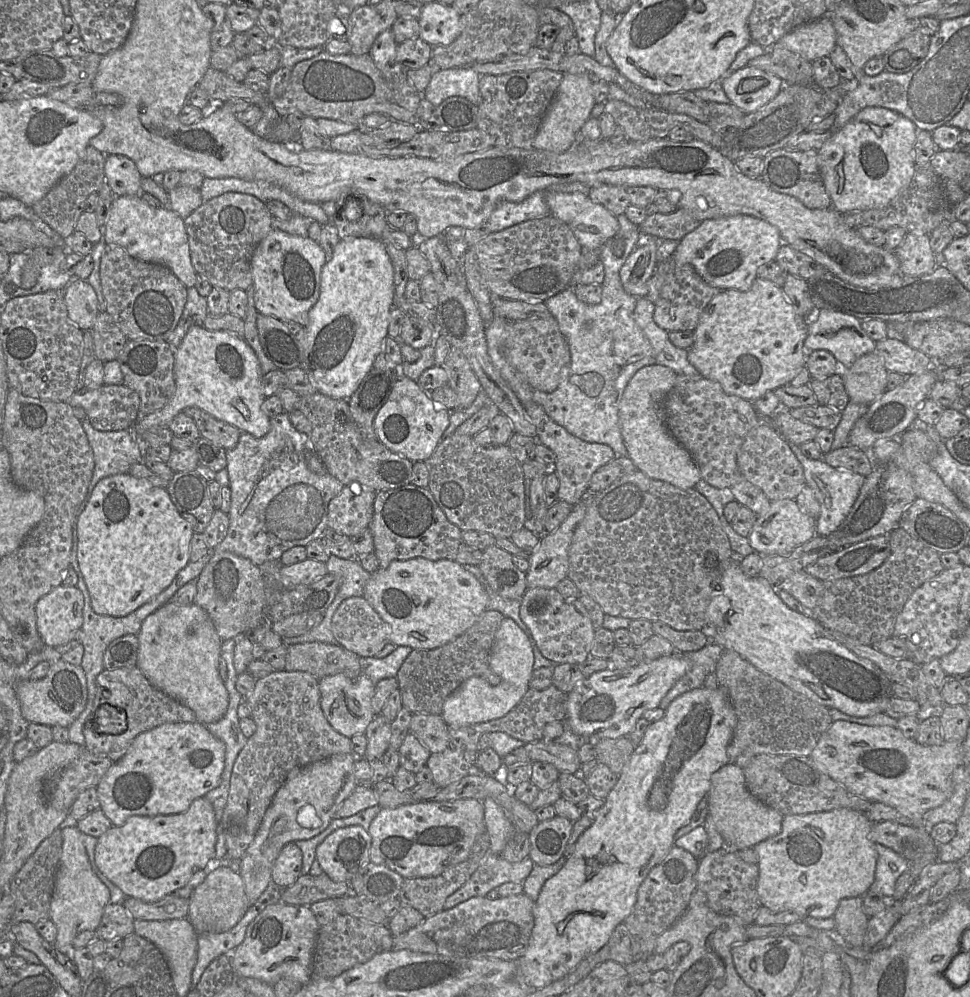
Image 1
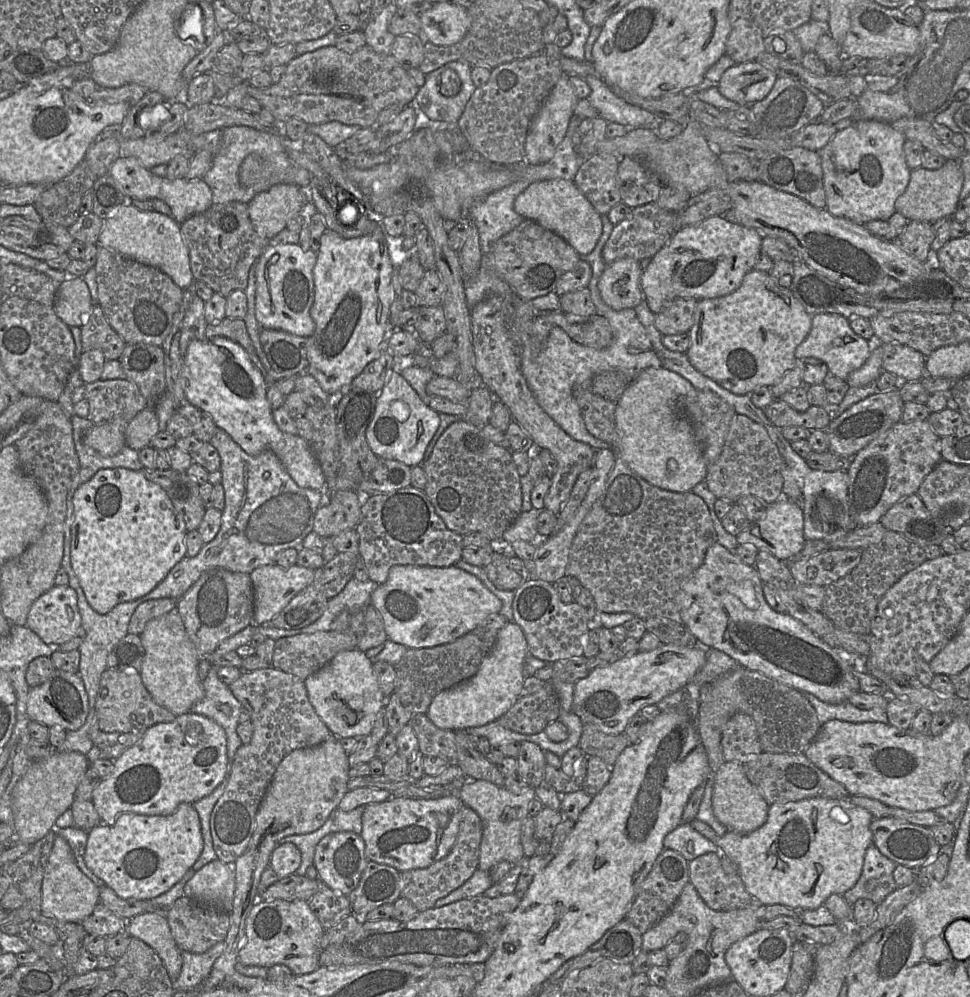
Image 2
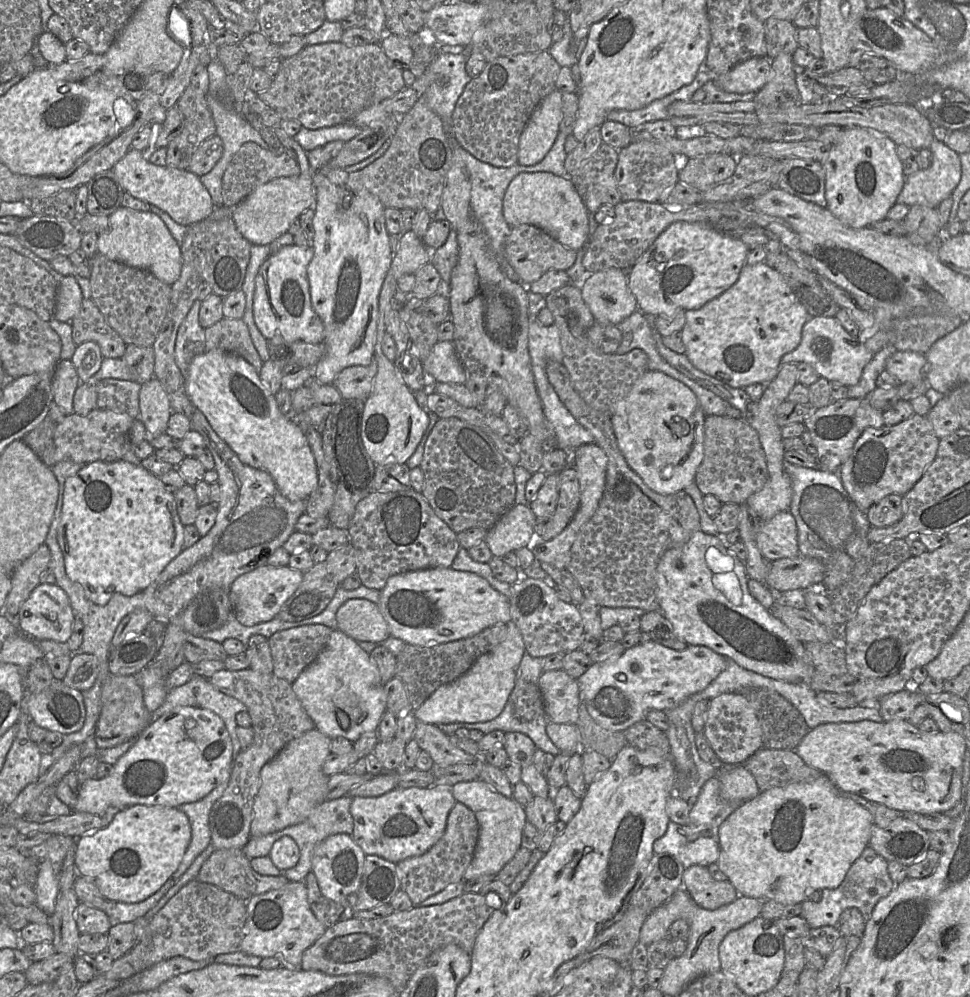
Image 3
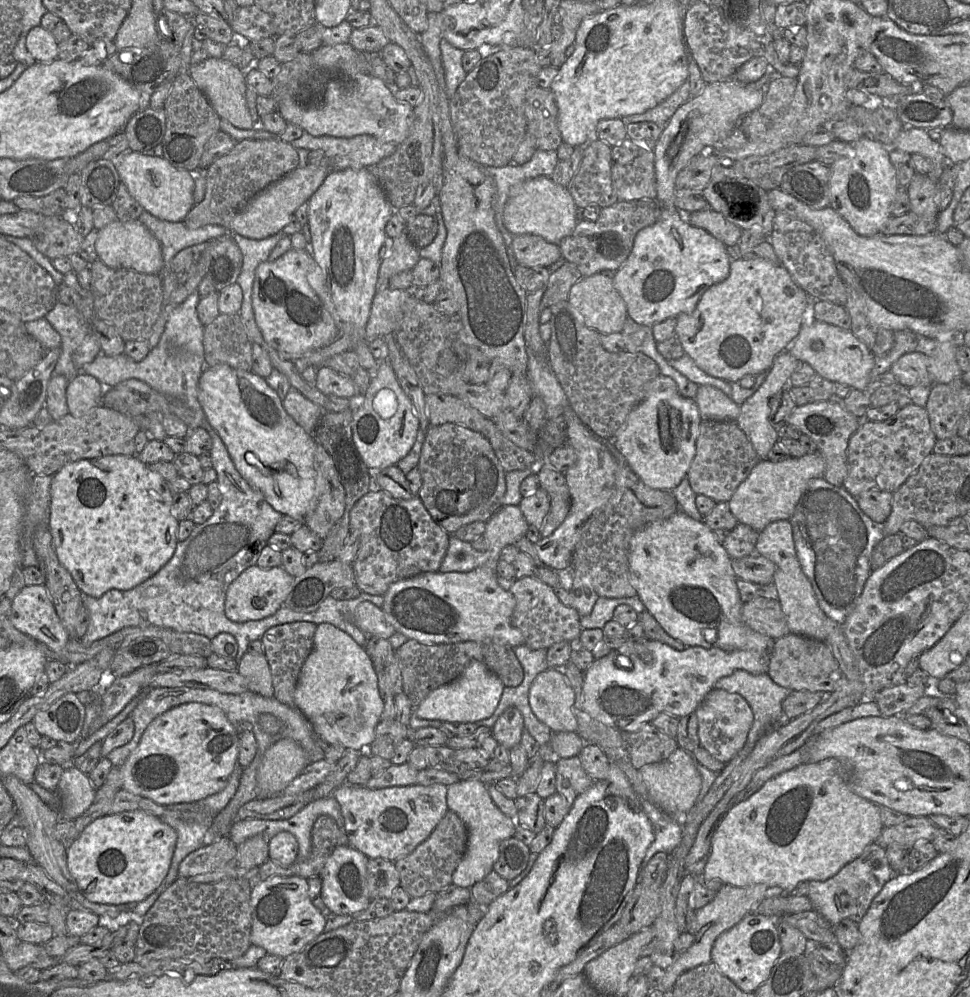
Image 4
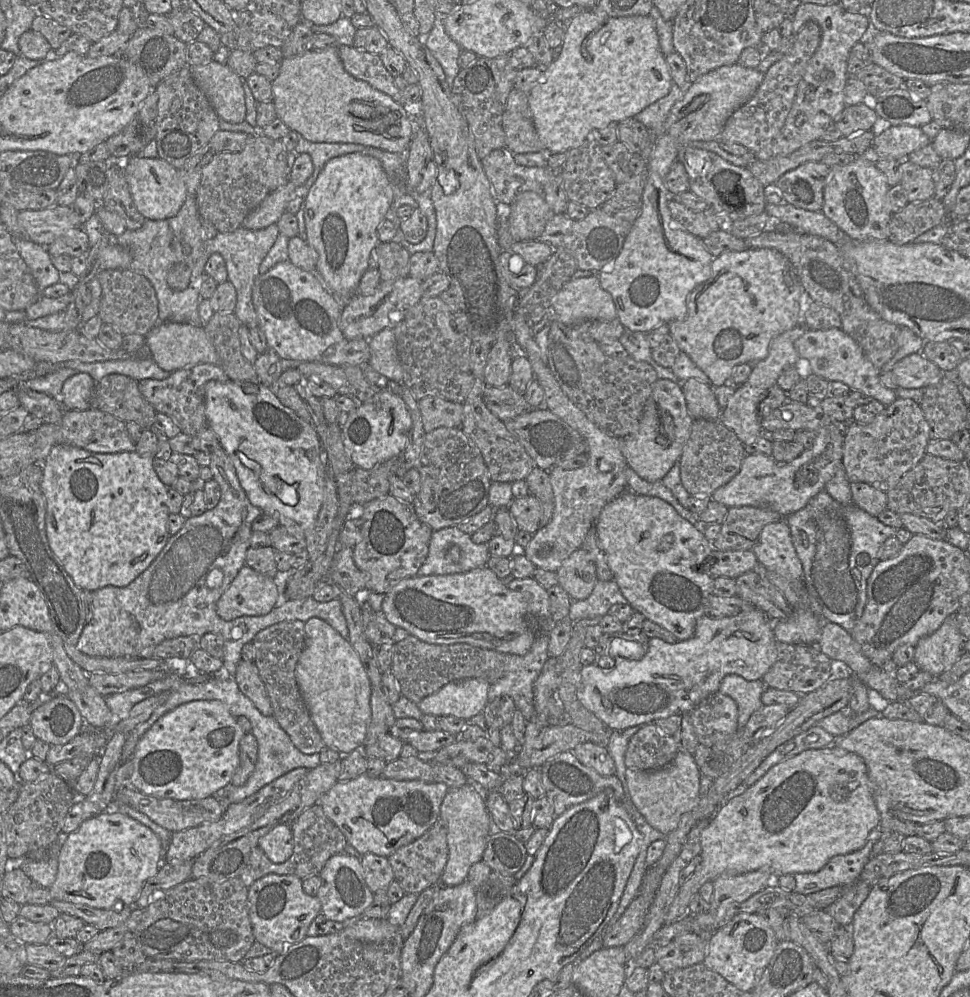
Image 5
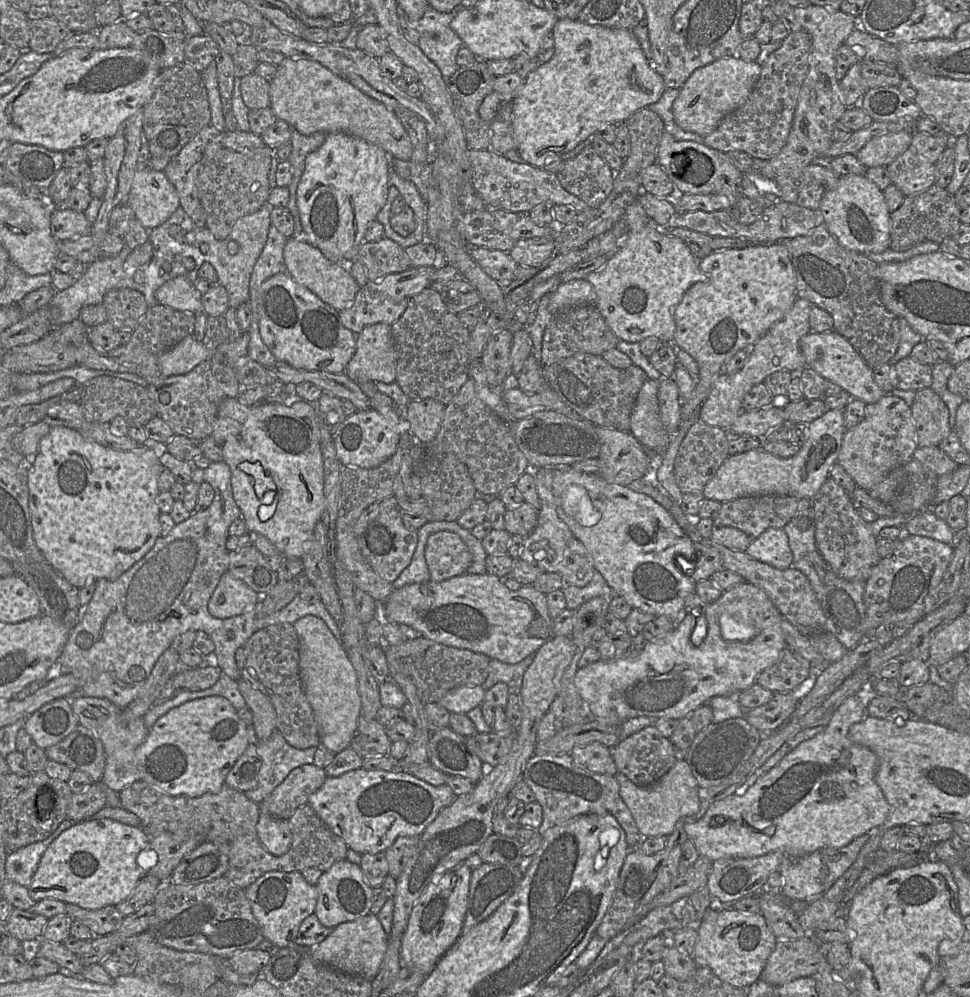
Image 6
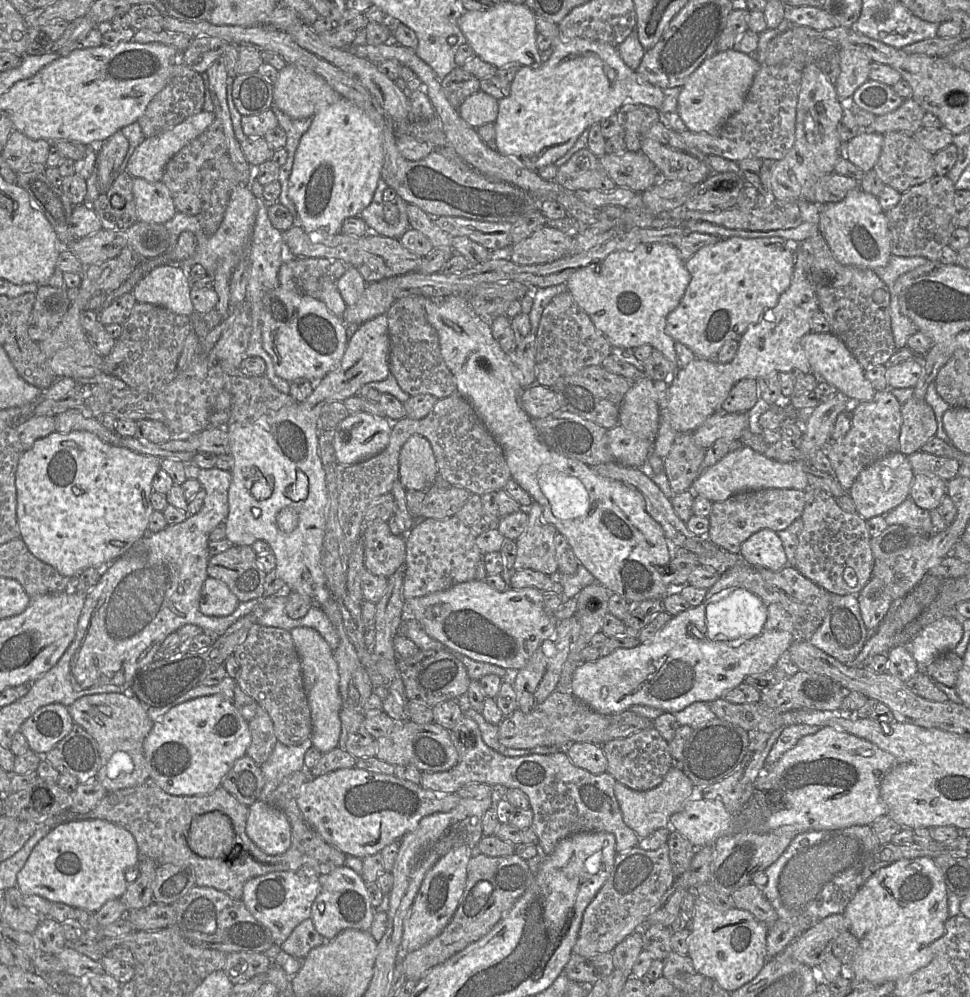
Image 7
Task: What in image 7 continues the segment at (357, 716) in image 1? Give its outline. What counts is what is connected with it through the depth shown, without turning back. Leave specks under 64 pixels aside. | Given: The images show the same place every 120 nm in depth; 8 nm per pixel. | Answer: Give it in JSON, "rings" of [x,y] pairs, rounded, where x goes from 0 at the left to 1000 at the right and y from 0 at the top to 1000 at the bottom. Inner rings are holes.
{"rings":[[[305,629],[299,635],[309,659],[313,691],[321,712],[322,745],[334,756],[349,748],[352,736],[353,701],[349,694],[348,667],[344,661],[343,652],[327,632]]]}

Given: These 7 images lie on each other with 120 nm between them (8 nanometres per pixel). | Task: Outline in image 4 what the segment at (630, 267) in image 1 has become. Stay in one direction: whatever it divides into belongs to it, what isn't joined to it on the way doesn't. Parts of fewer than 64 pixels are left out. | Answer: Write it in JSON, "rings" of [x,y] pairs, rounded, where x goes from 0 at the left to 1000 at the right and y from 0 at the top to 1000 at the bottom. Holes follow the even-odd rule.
{"rings":[[[613,274],[600,278],[588,290],[586,303],[601,317],[604,327],[620,335],[640,333],[647,317],[646,308],[640,295],[632,286],[631,276]]]}

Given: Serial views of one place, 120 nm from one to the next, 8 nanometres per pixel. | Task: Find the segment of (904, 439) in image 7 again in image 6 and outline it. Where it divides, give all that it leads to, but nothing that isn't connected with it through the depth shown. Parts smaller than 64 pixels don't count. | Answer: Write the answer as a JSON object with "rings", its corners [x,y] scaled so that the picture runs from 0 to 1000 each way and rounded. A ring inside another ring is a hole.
{"rings":[[[960,388],[944,392],[938,408],[944,427],[946,448],[967,447],[981,433],[978,411]]]}

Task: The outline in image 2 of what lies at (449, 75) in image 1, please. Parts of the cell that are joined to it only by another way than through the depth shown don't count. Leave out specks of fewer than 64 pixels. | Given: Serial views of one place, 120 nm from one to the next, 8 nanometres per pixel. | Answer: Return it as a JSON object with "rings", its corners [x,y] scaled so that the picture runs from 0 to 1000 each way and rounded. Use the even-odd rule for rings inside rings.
{"rings":[[[466,61],[458,66],[449,69],[442,74],[439,75],[438,83],[435,87],[432,88],[426,102],[423,104],[428,109],[435,110],[436,113],[444,120],[444,121],[457,121],[461,123],[469,123],[473,120],[476,115],[479,106],[486,96],[488,95],[491,86],[486,78],[486,69],[487,67],[481,62],[476,61]],[[458,70],[467,70],[471,73],[475,80],[475,89],[472,94],[468,96],[458,96],[453,91],[453,85],[455,81],[455,74]]]}

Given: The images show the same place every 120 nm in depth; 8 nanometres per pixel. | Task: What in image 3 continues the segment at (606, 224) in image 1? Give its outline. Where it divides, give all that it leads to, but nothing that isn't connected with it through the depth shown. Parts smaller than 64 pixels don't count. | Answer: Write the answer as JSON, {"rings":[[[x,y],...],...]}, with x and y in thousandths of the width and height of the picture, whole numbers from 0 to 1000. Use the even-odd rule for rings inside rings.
{"rings":[[[540,173],[532,176],[519,199],[519,217],[526,228],[546,225],[593,252],[607,243],[607,212],[587,179],[568,173]]]}

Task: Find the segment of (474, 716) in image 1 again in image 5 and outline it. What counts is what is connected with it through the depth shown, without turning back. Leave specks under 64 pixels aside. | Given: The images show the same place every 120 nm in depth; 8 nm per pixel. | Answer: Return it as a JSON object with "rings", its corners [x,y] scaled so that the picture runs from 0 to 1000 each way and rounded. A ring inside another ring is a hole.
{"rings":[[[494,680],[467,683],[430,707],[436,716],[484,721],[494,715],[498,716],[503,705],[504,689],[503,684]]]}

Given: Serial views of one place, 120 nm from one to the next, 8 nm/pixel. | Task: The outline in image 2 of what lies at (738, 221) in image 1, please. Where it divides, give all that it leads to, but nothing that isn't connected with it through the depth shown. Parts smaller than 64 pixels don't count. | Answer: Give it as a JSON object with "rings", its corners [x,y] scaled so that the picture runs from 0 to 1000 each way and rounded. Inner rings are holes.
{"rings":[[[732,217],[696,233],[671,259],[660,278],[660,288],[670,311],[678,314],[698,298],[723,301],[758,292],[769,274],[777,270],[787,237],[781,231],[753,223],[745,217]]]}

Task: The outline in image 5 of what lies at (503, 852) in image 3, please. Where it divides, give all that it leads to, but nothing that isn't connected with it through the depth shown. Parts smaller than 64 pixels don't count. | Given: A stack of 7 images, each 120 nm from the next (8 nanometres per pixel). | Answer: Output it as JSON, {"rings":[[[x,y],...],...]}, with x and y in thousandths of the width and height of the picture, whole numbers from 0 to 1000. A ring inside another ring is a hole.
{"rings":[[[487,785],[471,791],[463,791],[455,808],[453,820],[461,827],[462,864],[455,879],[456,889],[470,889],[481,883],[485,870],[497,864],[503,840],[514,834],[502,812],[501,800],[495,797]]]}

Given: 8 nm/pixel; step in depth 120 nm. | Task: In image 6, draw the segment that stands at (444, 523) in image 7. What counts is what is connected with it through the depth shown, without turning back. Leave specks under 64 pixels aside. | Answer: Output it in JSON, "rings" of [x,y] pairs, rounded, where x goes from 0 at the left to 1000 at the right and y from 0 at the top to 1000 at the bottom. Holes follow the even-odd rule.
{"rings":[[[460,532],[442,538],[437,556],[443,583],[447,584],[479,576],[488,562],[486,553],[474,538]]]}

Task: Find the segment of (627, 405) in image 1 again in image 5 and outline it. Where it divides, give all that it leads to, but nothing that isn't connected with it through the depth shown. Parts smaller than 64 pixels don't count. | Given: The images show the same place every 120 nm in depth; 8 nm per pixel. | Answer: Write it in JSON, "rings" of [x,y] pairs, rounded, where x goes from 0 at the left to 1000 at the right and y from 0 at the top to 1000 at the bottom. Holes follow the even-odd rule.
{"rings":[[[678,379],[664,405],[658,430],[644,438],[638,438],[646,467],[666,482],[681,482],[700,462],[704,448],[711,437],[714,421],[709,414],[701,386],[690,380]]]}

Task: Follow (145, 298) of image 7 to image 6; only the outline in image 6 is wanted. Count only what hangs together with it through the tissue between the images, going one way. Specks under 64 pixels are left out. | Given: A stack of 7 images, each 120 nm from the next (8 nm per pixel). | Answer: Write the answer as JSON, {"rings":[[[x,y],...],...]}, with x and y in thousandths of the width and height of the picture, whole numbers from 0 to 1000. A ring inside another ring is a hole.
{"rings":[[[191,277],[173,281],[161,292],[163,305],[198,314],[209,313],[207,298],[208,295]]]}

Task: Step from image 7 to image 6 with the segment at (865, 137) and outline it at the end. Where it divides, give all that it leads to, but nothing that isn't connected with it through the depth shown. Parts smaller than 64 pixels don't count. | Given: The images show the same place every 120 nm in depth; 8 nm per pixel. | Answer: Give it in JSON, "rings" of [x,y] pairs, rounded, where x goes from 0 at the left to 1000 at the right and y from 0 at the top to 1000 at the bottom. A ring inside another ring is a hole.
{"rings":[[[916,132],[898,138],[884,153],[885,161],[894,169],[914,166],[939,145],[941,132]]]}

